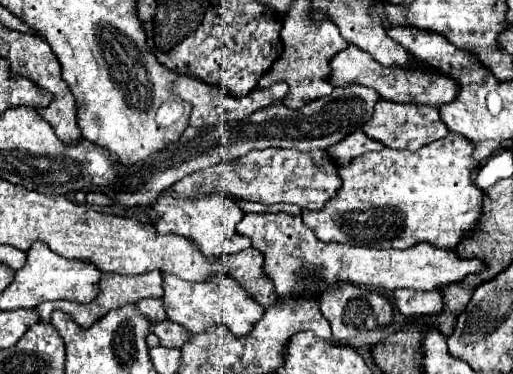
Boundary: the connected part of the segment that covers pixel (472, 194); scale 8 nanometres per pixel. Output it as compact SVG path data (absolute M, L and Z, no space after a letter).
M450 132L446 138L430 142L418 152L380 150L354 158L350 164L340 166L338 174L344 180L340 192L324 210L302 210L302 222L314 230L324 242L352 242L354 246L368 248L410 248L416 242L428 242L436 248L454 248L464 234L472 234L482 214L482 190L474 184L472 172L480 164L472 158L474 146L468 138Z

